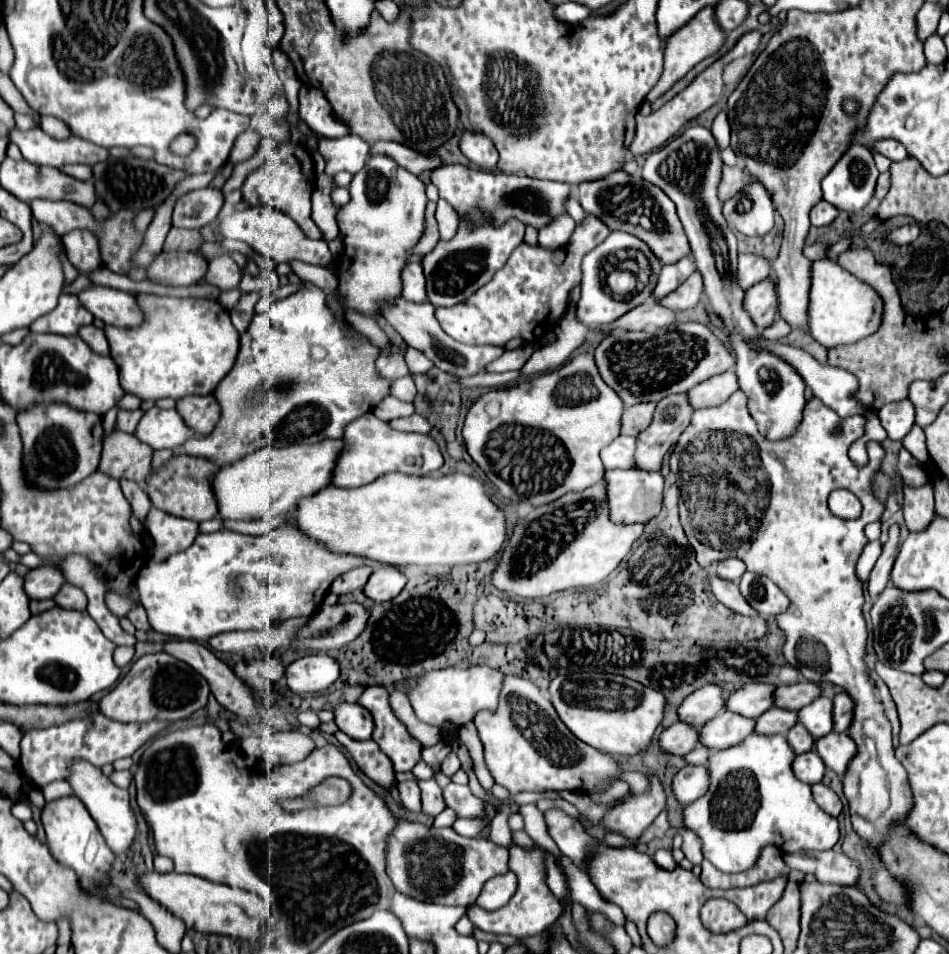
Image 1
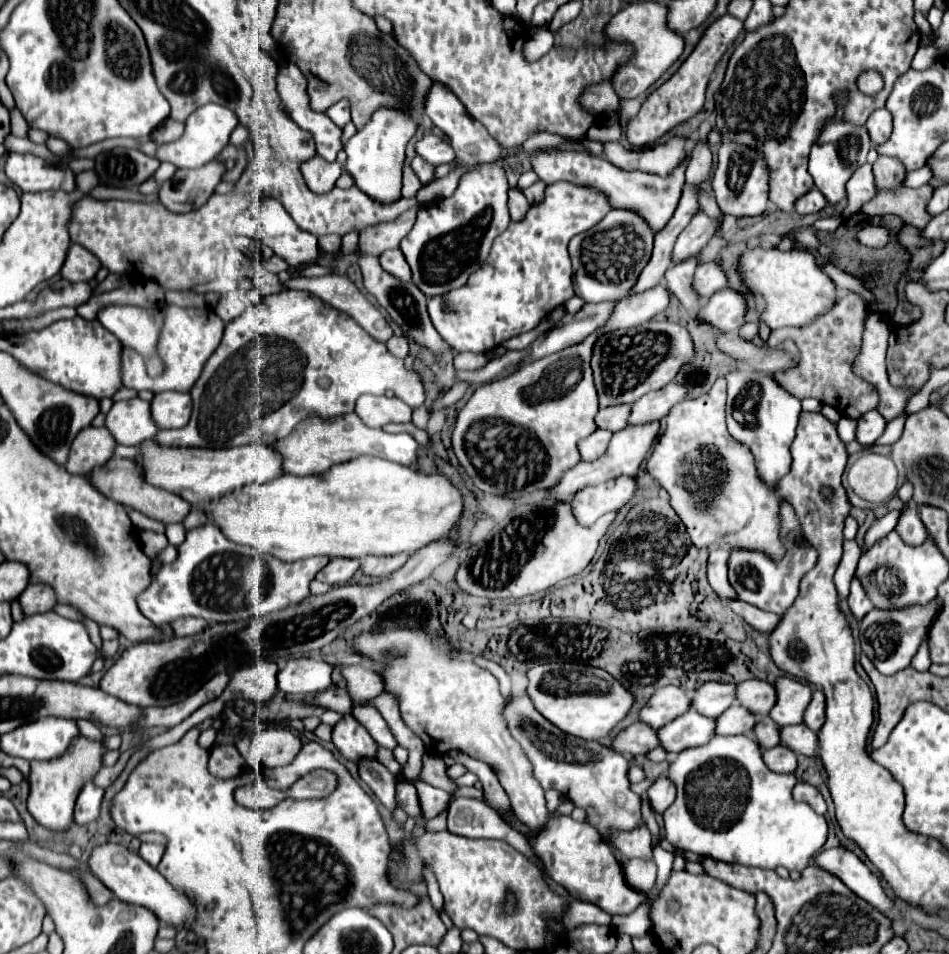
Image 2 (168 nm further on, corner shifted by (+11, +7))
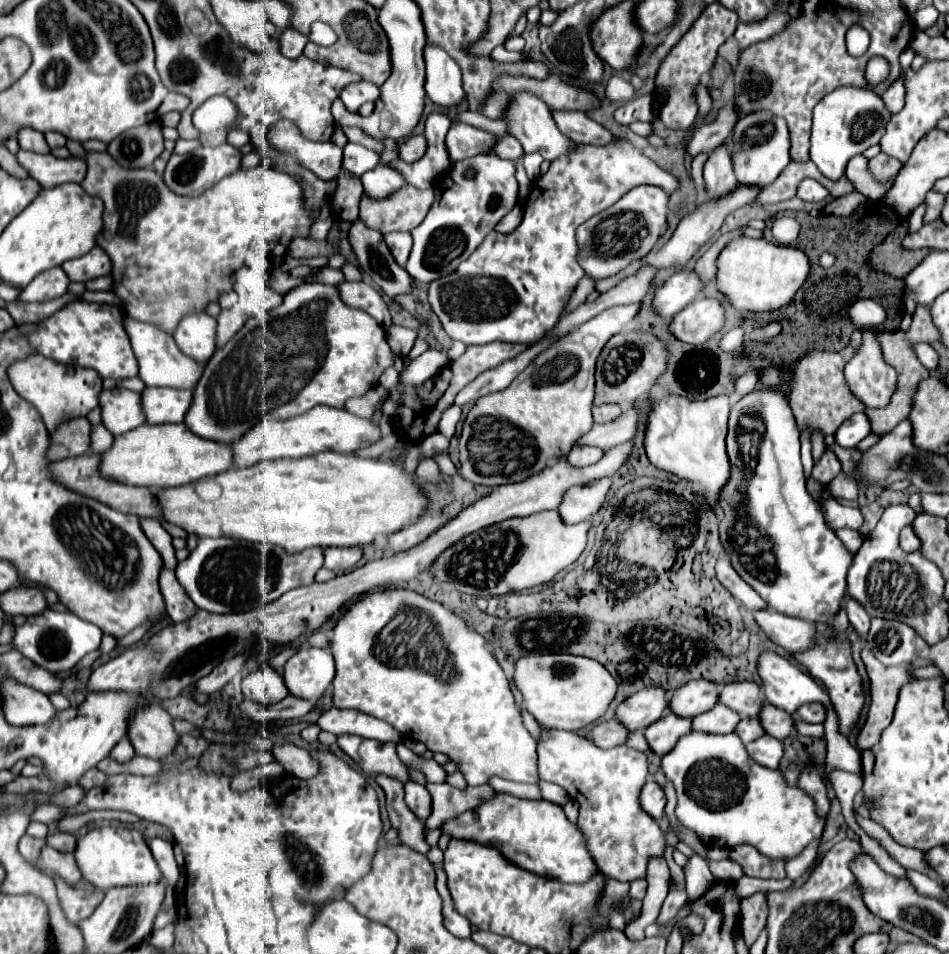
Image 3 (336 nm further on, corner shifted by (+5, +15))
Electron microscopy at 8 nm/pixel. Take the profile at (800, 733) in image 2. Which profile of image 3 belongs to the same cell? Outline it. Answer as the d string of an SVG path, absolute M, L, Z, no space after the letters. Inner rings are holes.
M764 702L764 708L760 712L760 720L762 720L766 734L770 734L778 740L784 740L796 732L796 722L794 722L792 714L784 712L768 702Z

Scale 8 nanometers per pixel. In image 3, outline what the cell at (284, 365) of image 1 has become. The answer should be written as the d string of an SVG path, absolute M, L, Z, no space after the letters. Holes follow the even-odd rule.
M300 284L284 294L284 302L280 306L248 318L244 326L214 352L194 388L194 402L184 424L202 438L232 444L264 418L288 420L308 412L316 404L344 408L346 400L362 396L376 386L382 372L394 366L396 358L402 356L396 356L390 350L384 328L366 312L348 308L340 300L336 286Z

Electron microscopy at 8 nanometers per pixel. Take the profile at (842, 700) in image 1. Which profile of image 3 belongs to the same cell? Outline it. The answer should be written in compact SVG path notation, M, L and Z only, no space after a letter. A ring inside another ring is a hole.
M810 702L810 704L804 704L796 710L796 714L804 720L804 722L810 722L810 724L816 724L816 722L824 722L826 720L826 706L820 704L820 702Z

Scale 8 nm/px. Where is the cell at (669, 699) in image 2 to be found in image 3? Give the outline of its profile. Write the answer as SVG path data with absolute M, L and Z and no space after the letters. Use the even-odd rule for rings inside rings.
M646 688L636 694L632 694L628 700L624 700L618 706L616 718L628 728L628 730L638 730L638 728L648 728L664 712L668 710L668 698L664 688Z

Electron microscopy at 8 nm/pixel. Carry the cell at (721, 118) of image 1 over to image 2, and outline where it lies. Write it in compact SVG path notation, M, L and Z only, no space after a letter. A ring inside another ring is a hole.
M698 142L694 146L688 170L686 170L686 184L698 186L702 182L706 182L710 178L710 170L712 170L712 152L708 150L708 146L704 142Z

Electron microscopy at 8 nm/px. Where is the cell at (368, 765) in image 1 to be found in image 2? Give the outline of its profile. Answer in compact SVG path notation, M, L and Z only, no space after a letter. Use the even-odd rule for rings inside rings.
M362 760L362 764L358 764L358 770L360 770L360 778L378 796L378 800L390 812L394 812L394 808L396 808L394 790L396 790L398 778L390 776L390 772L386 772L386 768L382 768L382 764L378 760Z

